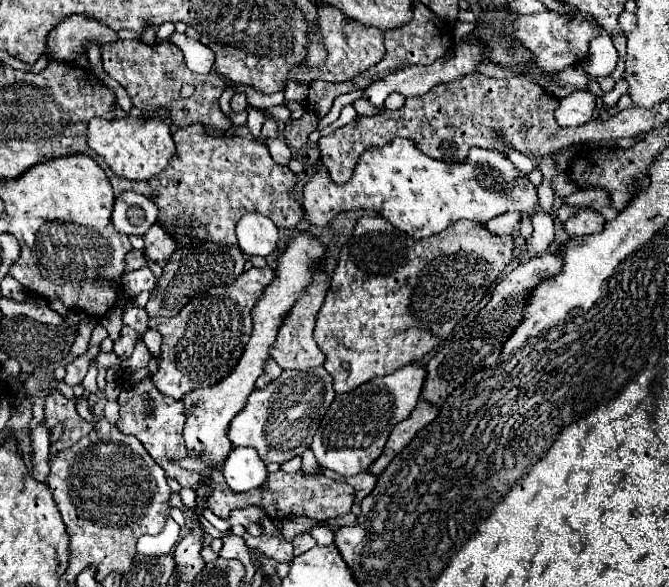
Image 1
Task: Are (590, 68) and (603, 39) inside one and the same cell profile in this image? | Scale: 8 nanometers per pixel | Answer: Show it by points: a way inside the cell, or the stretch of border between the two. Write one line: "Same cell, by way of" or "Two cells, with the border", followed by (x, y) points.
Same cell, by way of (599, 56)

